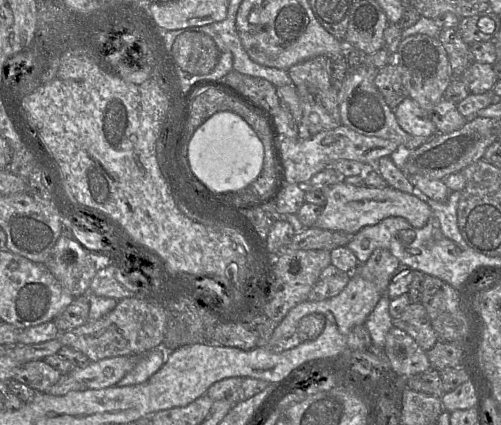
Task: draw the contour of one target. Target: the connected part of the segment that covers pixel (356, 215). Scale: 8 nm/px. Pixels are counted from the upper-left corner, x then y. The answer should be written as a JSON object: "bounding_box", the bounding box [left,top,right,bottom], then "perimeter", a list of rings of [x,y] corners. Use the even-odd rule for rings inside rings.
{"bounding_box":[314,179,431,235],"perimeter":[[[341,179],[324,191],[324,195],[325,206],[314,227],[330,231],[342,231],[351,235],[356,234],[365,226],[376,225],[389,217],[402,217],[412,227],[422,228],[431,215],[431,208],[425,201],[414,194],[408,194],[390,186],[384,188],[356,187],[344,183]]]}

